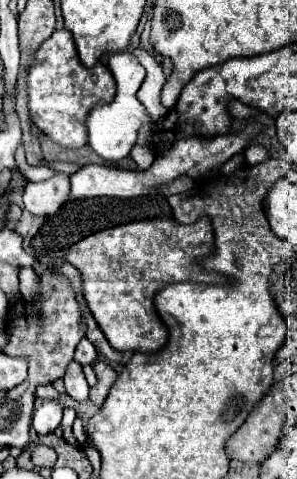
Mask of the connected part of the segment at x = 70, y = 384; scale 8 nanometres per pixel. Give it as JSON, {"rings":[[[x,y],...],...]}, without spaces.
{"rings":[[[71,361],[65,375],[63,375],[63,381],[65,381],[65,389],[67,393],[77,399],[77,401],[85,401],[89,397],[89,385],[87,385],[87,379],[83,375],[83,369],[79,363]]]}

